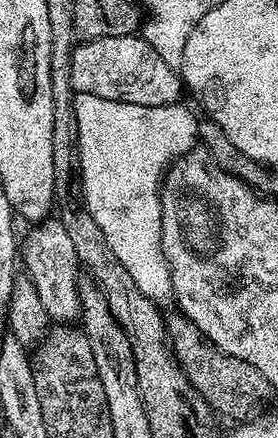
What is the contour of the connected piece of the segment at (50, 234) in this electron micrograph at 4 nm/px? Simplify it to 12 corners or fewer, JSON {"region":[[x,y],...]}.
{"region":[[59,218],[22,239],[22,267],[49,320],[81,318],[82,268]]}

